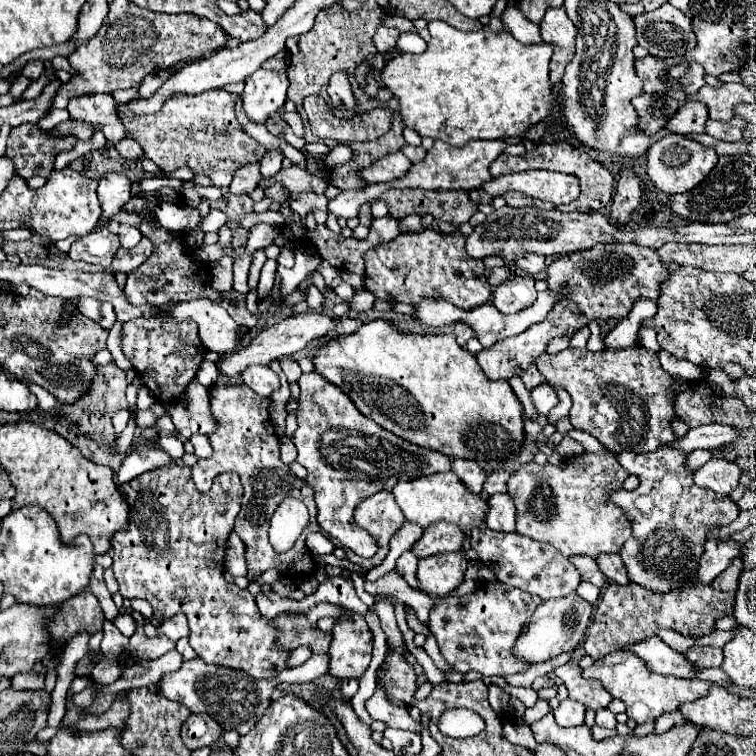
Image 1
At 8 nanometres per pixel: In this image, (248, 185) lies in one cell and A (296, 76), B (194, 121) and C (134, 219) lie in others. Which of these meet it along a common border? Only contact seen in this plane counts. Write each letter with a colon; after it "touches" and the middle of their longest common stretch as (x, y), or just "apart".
A: apart
B: touches (239, 168)
C: apart

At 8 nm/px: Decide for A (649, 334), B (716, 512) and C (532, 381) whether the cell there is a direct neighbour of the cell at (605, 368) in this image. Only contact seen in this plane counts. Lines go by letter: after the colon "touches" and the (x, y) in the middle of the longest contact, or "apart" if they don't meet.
A: touches (648, 348)
B: touches (642, 452)
C: touches (539, 371)

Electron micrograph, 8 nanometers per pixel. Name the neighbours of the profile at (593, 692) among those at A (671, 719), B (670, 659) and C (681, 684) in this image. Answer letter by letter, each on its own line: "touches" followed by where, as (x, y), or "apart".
A: apart
B: apart
C: touches (600, 681)

